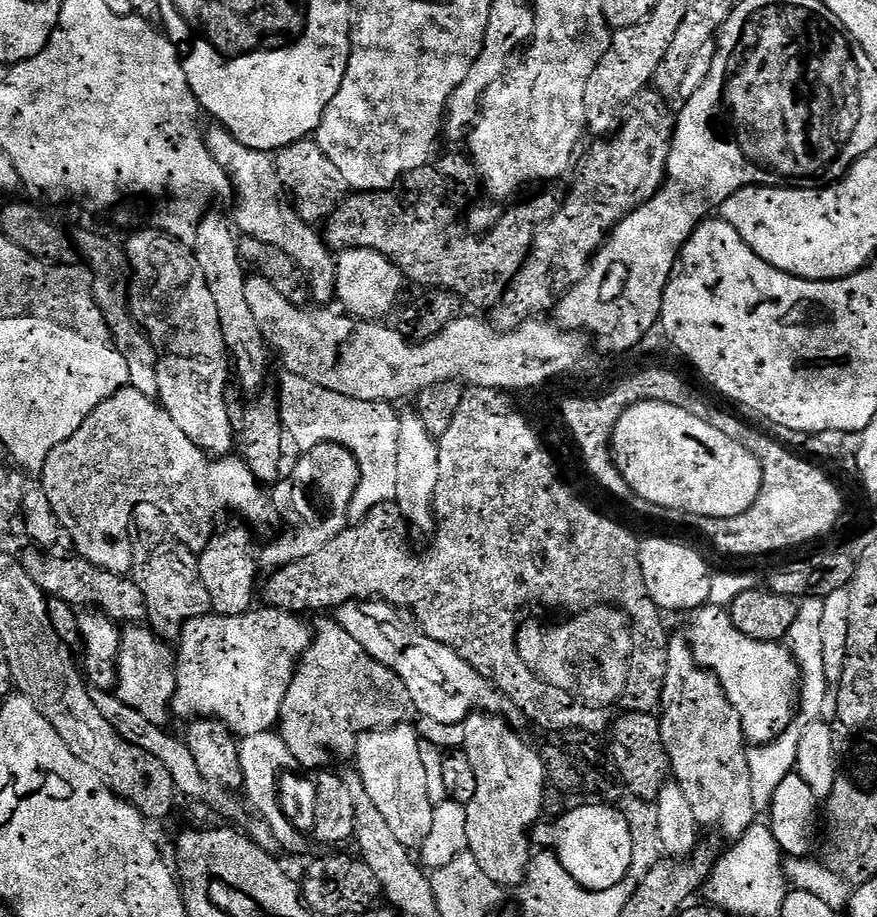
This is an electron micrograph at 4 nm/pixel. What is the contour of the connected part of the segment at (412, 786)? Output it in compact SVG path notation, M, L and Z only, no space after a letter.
M405 722L393 728L363 732L354 745L354 767L360 773L362 786L370 794L370 802L378 808L394 838L409 850L419 849L432 821L432 799L426 790L426 770L420 757L420 737L415 727Z

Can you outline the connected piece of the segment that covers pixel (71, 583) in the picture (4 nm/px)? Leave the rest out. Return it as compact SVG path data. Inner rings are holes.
M31 546L25 549L19 557L26 574L30 576L34 586L38 586L44 591L45 597L65 606L84 604L80 606L98 611L124 626L135 625L145 619L148 613L146 600L142 598L142 592L133 579L119 572L102 570L83 558L55 560L50 555L52 554L45 554L39 547Z

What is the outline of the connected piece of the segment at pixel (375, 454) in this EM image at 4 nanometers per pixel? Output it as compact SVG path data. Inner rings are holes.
M284 372L281 377L278 387L280 418L287 439L300 448L340 445L360 467L360 481L357 484L355 481L346 505L347 519L358 521L374 510L374 506L389 503L396 494L394 474L400 421L397 409L392 409L395 407L391 403L338 399L330 390L314 386L314 382L298 378L298 374Z

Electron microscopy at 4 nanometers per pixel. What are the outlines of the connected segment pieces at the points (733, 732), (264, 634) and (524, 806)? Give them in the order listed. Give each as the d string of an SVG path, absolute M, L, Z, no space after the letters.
M673 635L668 642L668 661L660 686L658 721L660 742L668 756L668 766L674 777L675 787L680 788L686 802L690 802L690 810L694 812L697 825L701 829L717 828L728 842L735 841L758 816L751 800L744 731L741 730L740 719L737 718L732 704L724 697L724 691L715 676L696 663L683 635Z
M267 606L258 608L241 616L199 616L187 620L179 629L180 648L175 649L177 688L170 703L173 717L219 720L237 738L271 732L277 727L282 698L286 696L292 673L308 647L310 632L304 629L299 615Z
M470 714L464 720L463 726L465 728L465 742L462 747L462 751L468 755L470 760L470 766L474 770L474 778L476 779L476 789L474 790L474 798L468 803L466 814L465 826L466 826L466 838L468 839L467 851L472 854L474 861L477 862L478 866L481 868L483 874L486 874L487 878L490 878L494 883L501 886L508 886L508 884L513 884L513 886L519 885L524 877L524 872L527 870L528 861L534 855L534 844L530 839L530 833L533 828L541 819L540 811L544 808L544 788L546 789L546 764L540 756L535 752L534 749L528 748L528 744L524 740L520 740L520 736L512 728L507 728L495 715L492 714Z

